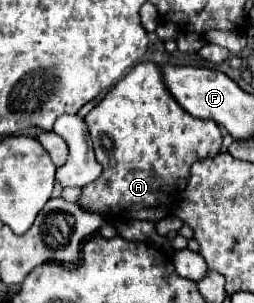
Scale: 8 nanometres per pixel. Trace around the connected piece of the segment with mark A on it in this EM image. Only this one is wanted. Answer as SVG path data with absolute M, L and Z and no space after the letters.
M145 61L135 65L109 93L87 113L85 123L93 141L93 151L99 163L103 165L101 179L89 183L81 193L81 207L87 211L97 211L105 215L129 217L129 219L147 219L161 221L169 215L169 207L163 209L159 203L171 203L177 199L177 181L187 179L189 167L205 157L215 157L221 147L221 131L213 121L191 117L181 105L175 103L169 89L163 81L163 71L159 65Z

